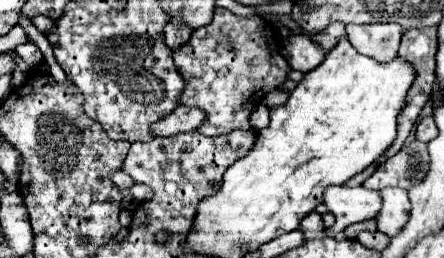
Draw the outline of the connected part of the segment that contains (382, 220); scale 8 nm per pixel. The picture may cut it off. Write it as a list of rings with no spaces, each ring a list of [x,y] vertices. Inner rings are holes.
[[[386,188],[380,192],[380,196],[382,196],[382,208],[380,214],[376,216],[378,230],[392,236],[408,220],[410,212],[408,194],[402,188]]]

